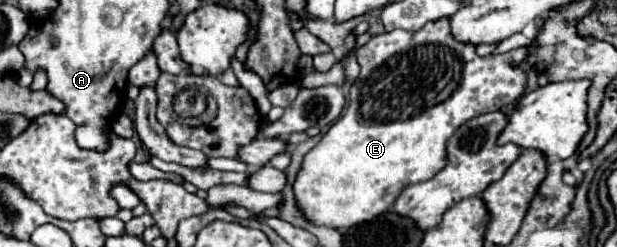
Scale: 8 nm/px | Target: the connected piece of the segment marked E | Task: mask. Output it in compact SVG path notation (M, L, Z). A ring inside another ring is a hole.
M450 18L428 22L428 26L416 34L408 34L406 30L384 32L372 36L366 46L358 48L356 56L362 72L352 84L350 104L322 140L304 156L292 186L294 200L308 222L342 230L370 222L382 212L392 210L392 202L404 186L430 180L444 168L444 146L464 122L484 112L496 112L524 94L526 68L520 62L530 52L528 48L482 58L474 46L460 46L460 42L452 38L448 22Z

